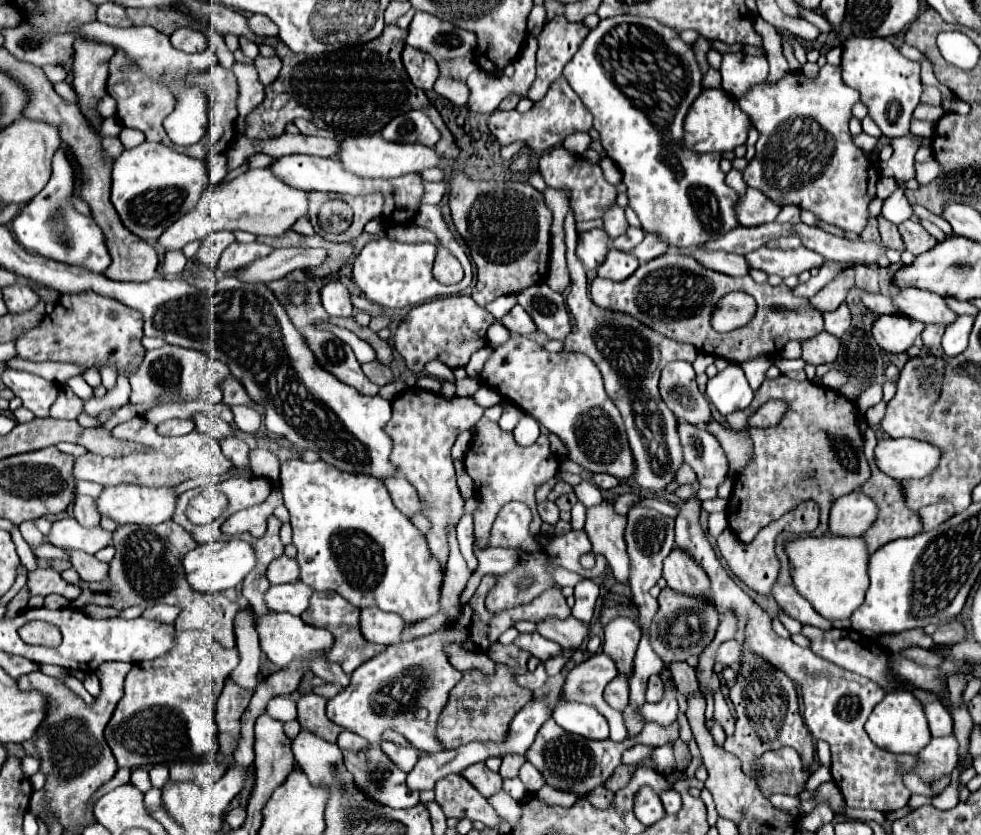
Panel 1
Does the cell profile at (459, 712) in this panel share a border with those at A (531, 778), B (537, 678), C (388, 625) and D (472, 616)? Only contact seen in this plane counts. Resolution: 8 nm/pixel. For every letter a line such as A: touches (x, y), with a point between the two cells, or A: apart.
A: apart
B: touches (520, 684)
C: apart
D: touches (442, 712)

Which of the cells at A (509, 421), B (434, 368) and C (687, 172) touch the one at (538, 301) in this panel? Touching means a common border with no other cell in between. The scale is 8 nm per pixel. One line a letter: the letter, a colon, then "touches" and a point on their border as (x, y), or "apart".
A: apart
B: apart
C: apart

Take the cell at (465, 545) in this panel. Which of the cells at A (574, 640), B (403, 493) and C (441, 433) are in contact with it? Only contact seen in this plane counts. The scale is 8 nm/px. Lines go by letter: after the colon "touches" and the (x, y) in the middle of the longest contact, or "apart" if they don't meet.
A: apart
B: apart
C: touches (459, 520)

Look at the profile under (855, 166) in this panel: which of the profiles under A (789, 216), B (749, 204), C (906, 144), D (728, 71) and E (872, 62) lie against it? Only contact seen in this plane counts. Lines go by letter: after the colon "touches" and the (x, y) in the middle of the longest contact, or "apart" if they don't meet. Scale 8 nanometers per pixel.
A: touches (793, 204)
B: touches (765, 195)
C: touches (878, 169)
D: touches (749, 89)
E: touches (849, 85)

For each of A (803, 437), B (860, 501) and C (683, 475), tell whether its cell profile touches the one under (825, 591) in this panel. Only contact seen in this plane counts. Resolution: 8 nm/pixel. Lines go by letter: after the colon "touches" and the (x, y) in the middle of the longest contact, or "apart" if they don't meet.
A: touches (818, 536)
B: touches (844, 536)
C: apart

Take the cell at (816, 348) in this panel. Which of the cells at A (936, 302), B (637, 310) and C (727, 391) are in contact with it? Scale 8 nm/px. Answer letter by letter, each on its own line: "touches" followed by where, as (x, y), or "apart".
A: apart
B: touches (813, 336)
C: apart

